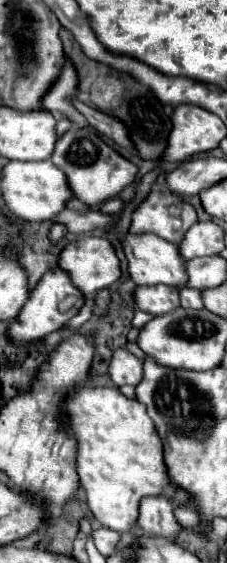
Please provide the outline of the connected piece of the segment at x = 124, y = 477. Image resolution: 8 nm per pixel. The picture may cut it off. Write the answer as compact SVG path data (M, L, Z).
M81 388L67 400L65 414L71 426L69 432L75 434L79 440L77 472L87 492L87 506L99 524L117 530L119 534L129 532L139 516L139 504L145 496L163 496L177 507L193 502L193 496L173 484L173 480L169 478L163 458L161 436L153 420L147 416L145 404L141 404L137 398L127 398L117 388Z

